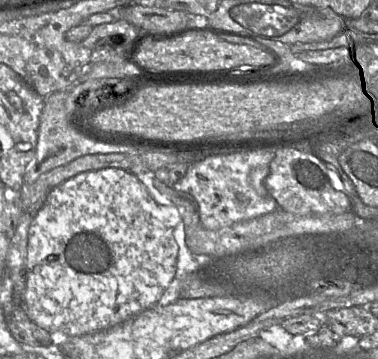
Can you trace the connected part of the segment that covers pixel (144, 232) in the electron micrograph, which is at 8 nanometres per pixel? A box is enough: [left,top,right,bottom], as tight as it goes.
[22,166,228,343]

